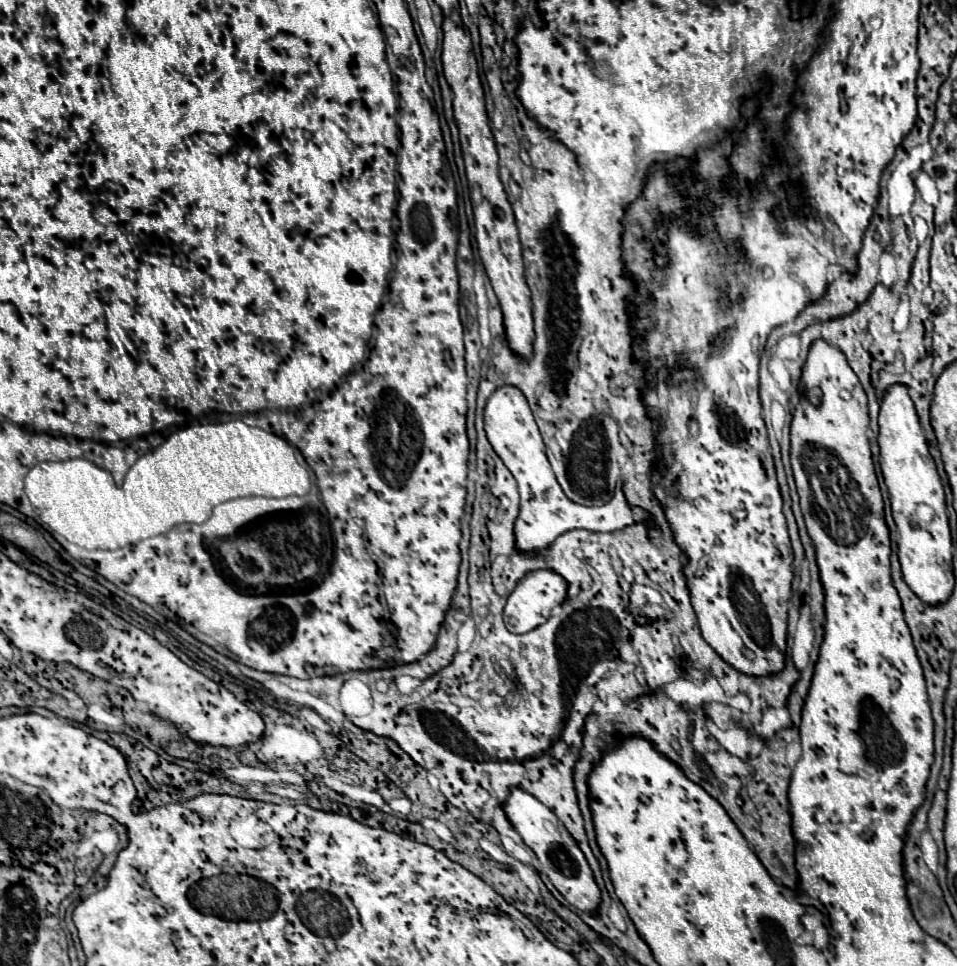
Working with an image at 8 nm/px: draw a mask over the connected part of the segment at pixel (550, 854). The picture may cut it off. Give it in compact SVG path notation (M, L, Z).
M511 789L509 799L503 803L505 815L511 821L513 829L523 837L523 841L535 851L537 859L543 865L543 873L549 877L549 881L555 885L555 889L583 913L595 915L599 903L601 903L601 889L595 883L593 871L575 843L575 839L569 835L569 831L563 827L563 823L557 819L553 811L549 811L541 801L537 801L533 795L521 791L521 789Z

